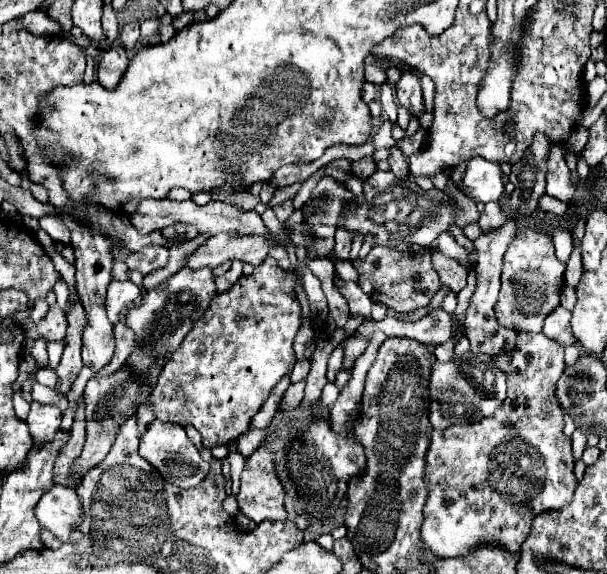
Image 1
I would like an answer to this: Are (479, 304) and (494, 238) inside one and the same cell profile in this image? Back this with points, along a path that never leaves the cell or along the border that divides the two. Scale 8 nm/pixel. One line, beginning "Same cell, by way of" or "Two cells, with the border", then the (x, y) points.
Same cell, by way of (483, 286), (491, 271)

